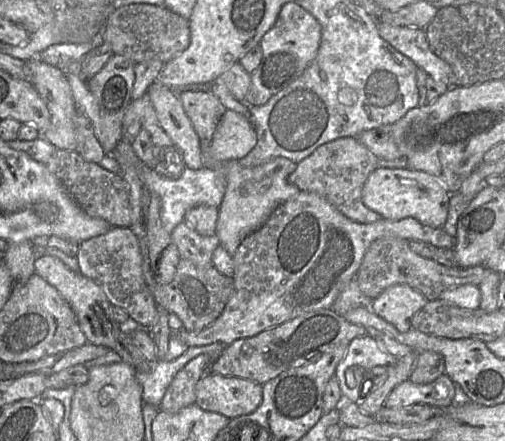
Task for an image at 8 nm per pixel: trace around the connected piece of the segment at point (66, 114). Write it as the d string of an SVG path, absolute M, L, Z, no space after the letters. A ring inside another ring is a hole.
M39 58L27 61L26 65L30 82L46 103L50 113L50 126L42 132L41 136L59 150L75 151L76 135L74 119L77 111L66 75L59 68L46 64Z

